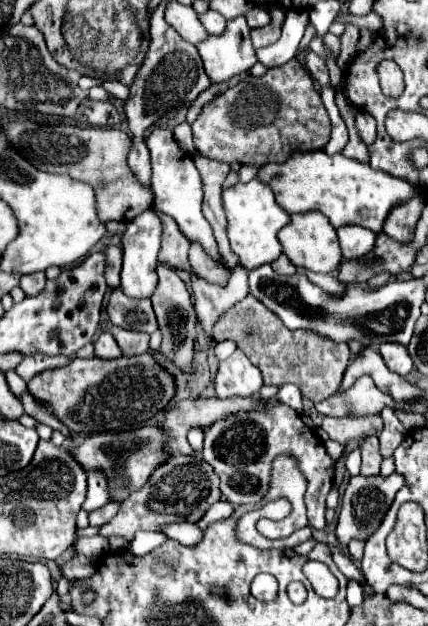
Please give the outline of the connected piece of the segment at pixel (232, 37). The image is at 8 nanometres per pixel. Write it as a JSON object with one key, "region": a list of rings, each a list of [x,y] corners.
{"region":[[[245,17],[229,19],[219,37],[205,37],[199,41],[197,49],[203,59],[205,73],[213,83],[229,81],[233,75],[239,75],[257,63]]]}

